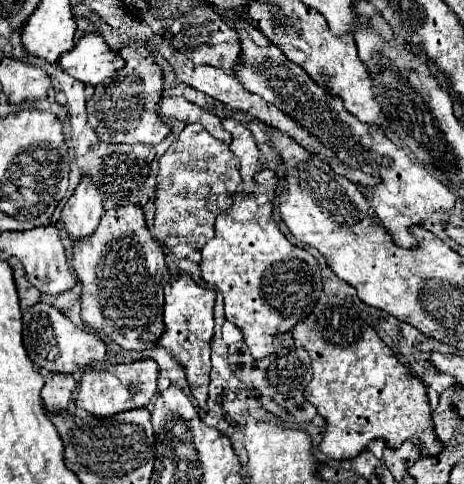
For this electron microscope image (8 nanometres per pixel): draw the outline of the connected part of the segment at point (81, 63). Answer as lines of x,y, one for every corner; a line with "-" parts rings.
85,34
85,36
81,36
81,38
77,40
77,44
73,46
73,50
65,52
65,54
59,58
59,66
61,66
69,76
73,76
75,80
83,82
85,86
97,86
97,84
101,84
103,80
111,78
119,68
123,68
123,58
121,58
119,54
113,54
113,52
107,48
107,44
105,44
105,40
103,40
101,36
97,36
97,34

